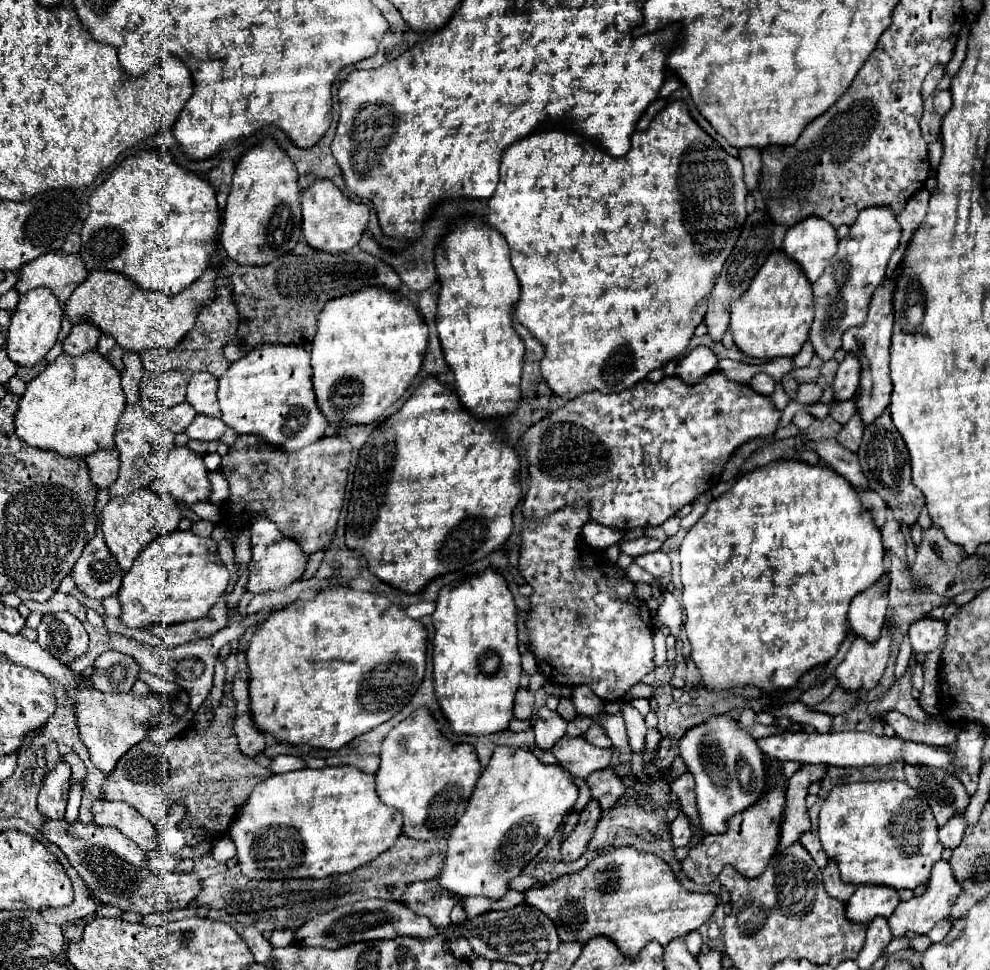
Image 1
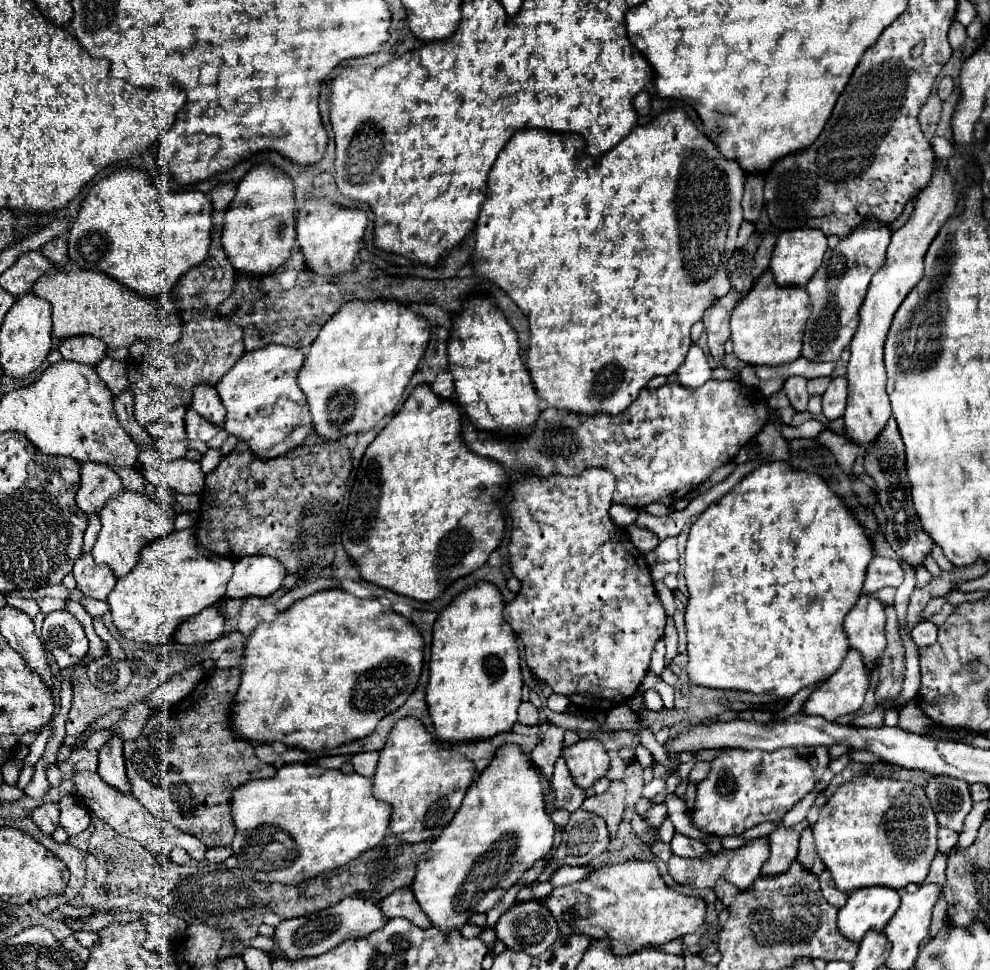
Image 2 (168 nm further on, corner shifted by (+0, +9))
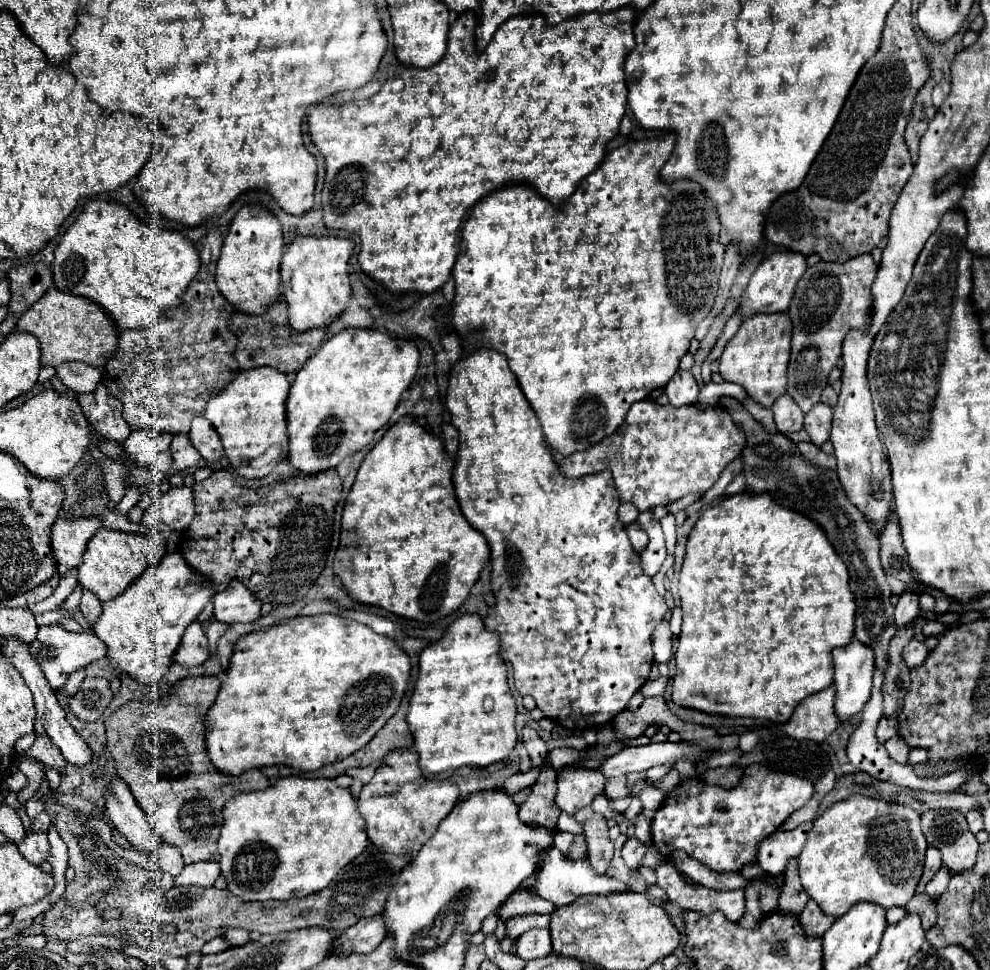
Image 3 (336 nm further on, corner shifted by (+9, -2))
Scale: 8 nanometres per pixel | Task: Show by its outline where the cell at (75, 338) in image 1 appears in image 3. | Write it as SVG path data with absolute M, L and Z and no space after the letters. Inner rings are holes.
M67 362L57 368L57 378L75 394L89 394L101 382L101 372L83 362Z

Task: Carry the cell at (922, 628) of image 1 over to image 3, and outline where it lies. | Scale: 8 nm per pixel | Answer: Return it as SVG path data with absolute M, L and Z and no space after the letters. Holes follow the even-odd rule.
M911 640L907 646L905 646L905 650L903 650L903 662L907 664L907 668L917 668L917 666L921 666L923 662L925 662L925 658L927 658L927 648L925 648L925 644L923 642L919 642L919 640Z

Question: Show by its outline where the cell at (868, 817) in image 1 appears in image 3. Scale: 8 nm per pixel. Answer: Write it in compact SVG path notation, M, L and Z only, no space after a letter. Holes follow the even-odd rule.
M853 794L849 800L837 802L829 806L815 822L807 836L807 842L799 854L799 878L819 908L829 916L843 916L857 902L875 902L879 906L893 908L905 906L919 884L923 874L923 858L925 858L927 842L921 832L919 814L903 804L887 804L883 800L867 798L861 794Z

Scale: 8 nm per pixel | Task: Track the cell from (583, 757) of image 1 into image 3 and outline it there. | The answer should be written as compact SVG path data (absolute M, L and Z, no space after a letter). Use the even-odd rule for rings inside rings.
M563 768L557 778L557 796L555 802L561 812L575 814L577 810L591 806L597 794L603 794L605 776L599 770L583 770L583 768Z

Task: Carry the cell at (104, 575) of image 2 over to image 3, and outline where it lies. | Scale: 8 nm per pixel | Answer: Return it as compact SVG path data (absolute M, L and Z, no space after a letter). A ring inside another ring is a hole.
M89 590L83 592L79 608L81 608L81 614L85 616L87 624L93 624L99 618L99 614L101 614L101 602L99 602L99 598L95 594L91 594Z

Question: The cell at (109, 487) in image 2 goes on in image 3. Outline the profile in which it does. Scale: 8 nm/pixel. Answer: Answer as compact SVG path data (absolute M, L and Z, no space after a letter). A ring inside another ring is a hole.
M63 514L59 516L51 532L51 556L55 558L59 578L81 564L87 542L99 528L99 518L65 518Z

